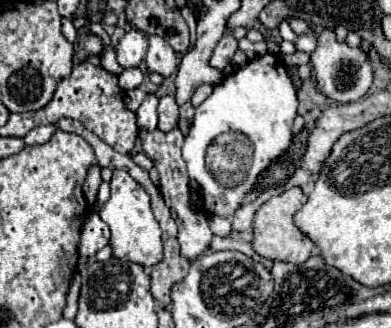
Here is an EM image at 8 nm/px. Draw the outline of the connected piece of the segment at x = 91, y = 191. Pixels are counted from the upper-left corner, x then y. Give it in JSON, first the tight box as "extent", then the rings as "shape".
{"extent":[84,166,102,204],"shape":[[[92,166],[88,170],[88,176],[84,180],[84,196],[90,204],[96,202],[96,194],[98,194],[98,188],[102,184],[102,178],[100,178],[100,166]]]}

